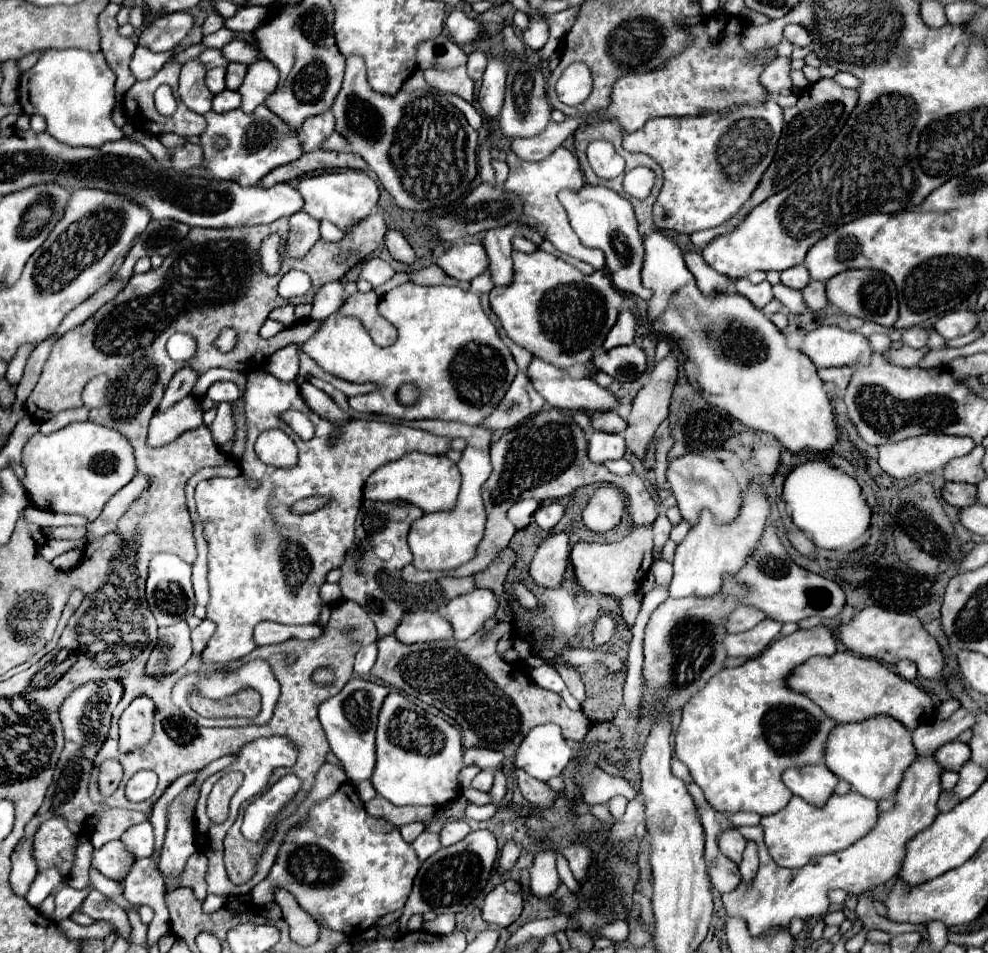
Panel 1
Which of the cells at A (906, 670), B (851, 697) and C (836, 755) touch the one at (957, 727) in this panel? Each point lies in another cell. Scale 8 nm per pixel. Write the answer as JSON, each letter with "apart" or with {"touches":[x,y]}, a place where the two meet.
{"A":"apart","B":{"touches":[923,722]},"C":{"touches":[913,744]}}

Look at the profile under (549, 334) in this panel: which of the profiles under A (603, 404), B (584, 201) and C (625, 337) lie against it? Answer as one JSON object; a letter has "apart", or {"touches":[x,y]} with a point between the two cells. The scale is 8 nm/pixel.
{"A":{"touches":[550,363]},"B":{"touches":[614,284]},"C":{"touches":[612,327]}}

